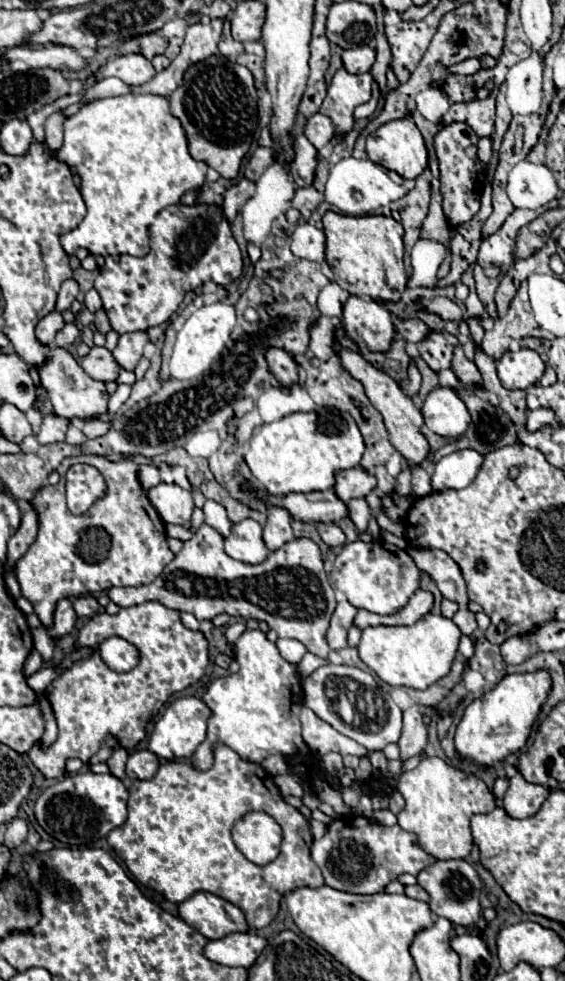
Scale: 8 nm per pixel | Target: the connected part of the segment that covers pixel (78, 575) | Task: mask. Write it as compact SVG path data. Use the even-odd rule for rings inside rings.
M96 455L68 457L60 463L60 483L42 487L32 499L32 505L38 511L40 529L32 547L16 563L16 577L22 595L32 603L44 627L52 627L52 615L62 597L98 593L120 585L148 585L174 559L166 543L164 523L138 481L138 465L130 459L112 463ZM76 463L96 467L108 483L108 495L98 499L92 509L80 517L68 511L64 493L66 471Z

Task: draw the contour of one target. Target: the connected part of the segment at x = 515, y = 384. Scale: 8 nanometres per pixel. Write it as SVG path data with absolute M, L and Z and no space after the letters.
M520 349L516 353L506 351L502 355L502 359L496 361L496 367L498 367L498 377L500 377L500 381L502 381L502 385L506 389L526 389L526 387L538 383L540 377L542 377L542 373L544 373L544 361L532 349Z

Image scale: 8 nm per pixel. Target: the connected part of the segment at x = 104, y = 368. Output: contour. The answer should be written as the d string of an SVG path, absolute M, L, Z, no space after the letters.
M92 347L86 357L82 357L82 369L96 381L116 381L120 375L120 365L106 347Z

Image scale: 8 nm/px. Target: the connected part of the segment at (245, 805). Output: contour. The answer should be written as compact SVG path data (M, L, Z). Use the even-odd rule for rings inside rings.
M216 745L216 763L210 771L196 771L188 763L166 761L160 765L158 775L146 781L134 779L128 785L128 791L130 791L128 819L122 827L110 831L108 845L126 863L128 871L134 875L138 883L162 893L172 903L182 903L196 891L210 891L230 901L238 909L242 909L250 927L262 929L276 917L278 903L280 903L280 897L284 895L284 889L294 891L298 887L324 885L324 877L318 865L310 857L308 845L312 845L312 833L310 833L308 819L282 799L278 787L272 781L272 775L268 775L260 765L244 761L236 751L232 751L226 745ZM250 811L264 811L272 815L284 831L284 841L282 841L278 859L264 867L248 861L236 849L230 835L232 825Z

